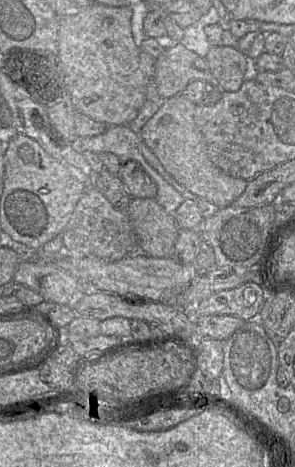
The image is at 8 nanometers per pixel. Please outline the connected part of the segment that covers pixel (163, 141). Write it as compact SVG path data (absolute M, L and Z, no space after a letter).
M182 95L165 100L143 126L139 136L181 186L218 208L225 208L240 197L248 181L229 176L213 164L204 137L194 120L196 106Z

